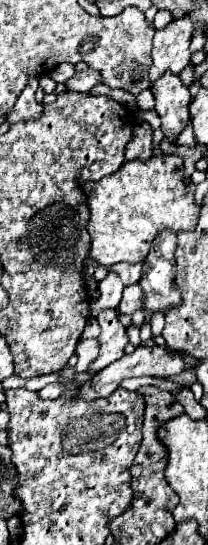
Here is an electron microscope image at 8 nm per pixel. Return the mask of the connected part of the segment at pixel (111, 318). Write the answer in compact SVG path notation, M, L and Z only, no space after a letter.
M102 310L96 316L102 334L100 334L100 356L98 360L90 366L90 372L102 370L106 364L112 364L124 356L124 346L128 344L128 334L126 328L120 324L116 310Z

